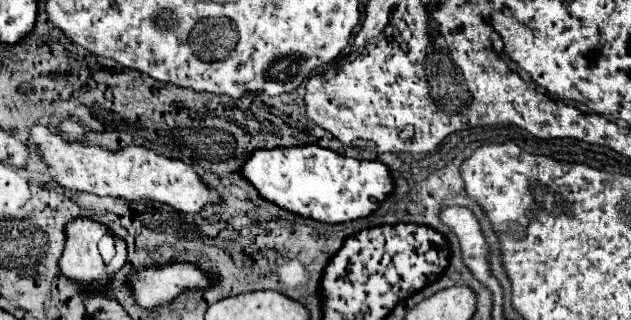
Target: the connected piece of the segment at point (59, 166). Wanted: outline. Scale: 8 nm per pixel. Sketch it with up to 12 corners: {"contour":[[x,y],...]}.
{"contour":[[32,127],[56,183],[196,213],[220,197],[182,161]]}

